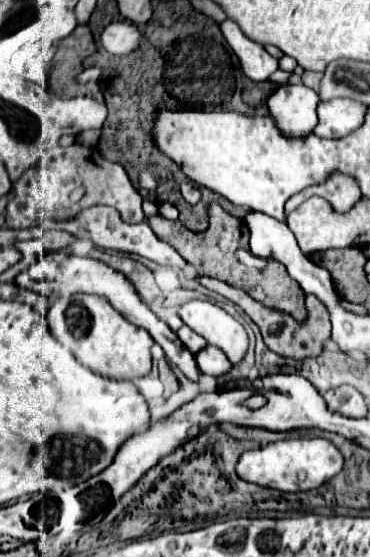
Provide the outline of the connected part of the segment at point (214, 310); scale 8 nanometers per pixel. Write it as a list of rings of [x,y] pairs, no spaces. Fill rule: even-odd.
[[[187,300],[179,306],[179,318],[209,344],[221,348],[233,364],[243,360],[249,344],[247,332],[221,306],[209,300]]]

